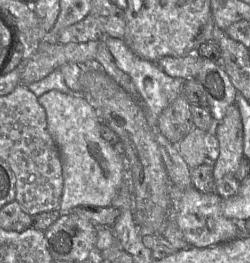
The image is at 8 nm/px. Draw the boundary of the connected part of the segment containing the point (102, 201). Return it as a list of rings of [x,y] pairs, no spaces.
[[[51,90],[38,97],[45,109],[47,129],[59,152],[64,180],[59,205],[61,213],[78,206],[111,206],[125,179],[124,157],[100,134],[100,117],[92,102],[83,95]]]

